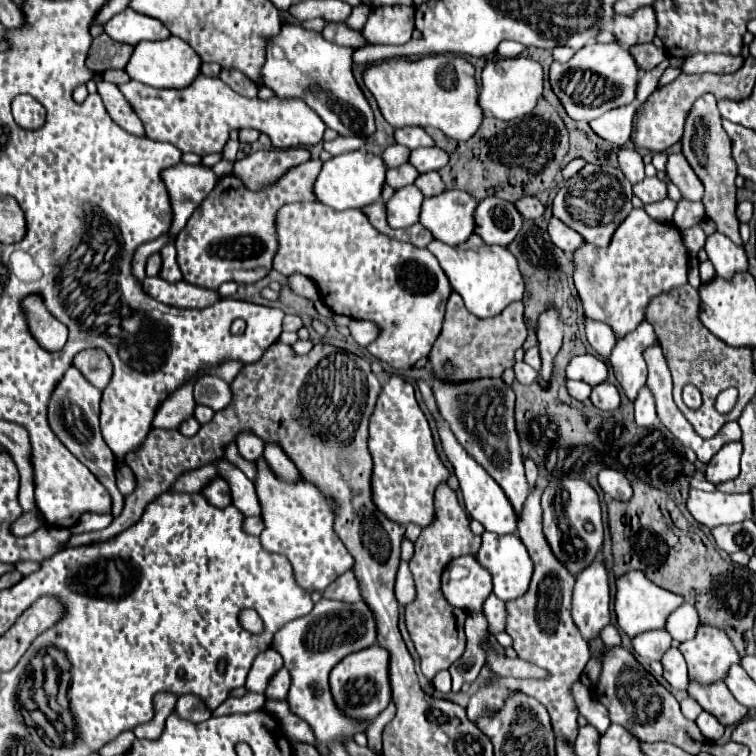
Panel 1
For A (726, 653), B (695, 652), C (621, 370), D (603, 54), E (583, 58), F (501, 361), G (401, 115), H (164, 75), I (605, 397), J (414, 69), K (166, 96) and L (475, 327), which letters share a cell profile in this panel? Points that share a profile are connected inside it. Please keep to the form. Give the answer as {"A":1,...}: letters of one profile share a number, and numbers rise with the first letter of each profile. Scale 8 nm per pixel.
{"A":1,"B":1,"C":2,"D":3,"E":3,"F":4,"G":5,"H":6,"I":7,"J":5,"K":8,"L":4}

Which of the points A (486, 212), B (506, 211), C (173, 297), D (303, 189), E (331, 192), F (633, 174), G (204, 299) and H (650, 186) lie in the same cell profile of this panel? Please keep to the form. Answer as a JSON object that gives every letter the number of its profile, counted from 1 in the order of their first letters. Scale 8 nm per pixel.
{"A":1,"B":1,"C":2,"D":3,"E":4,"F":5,"G":2,"H":6}

